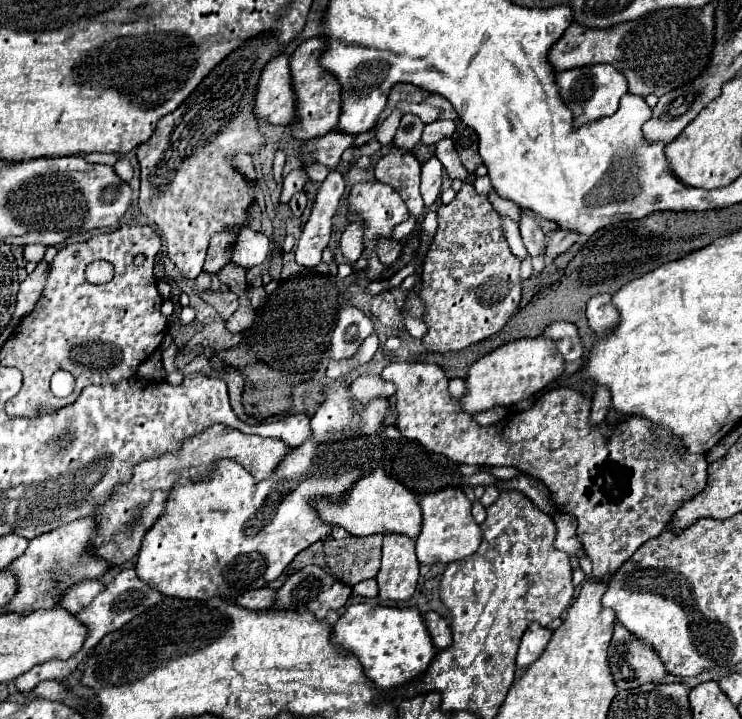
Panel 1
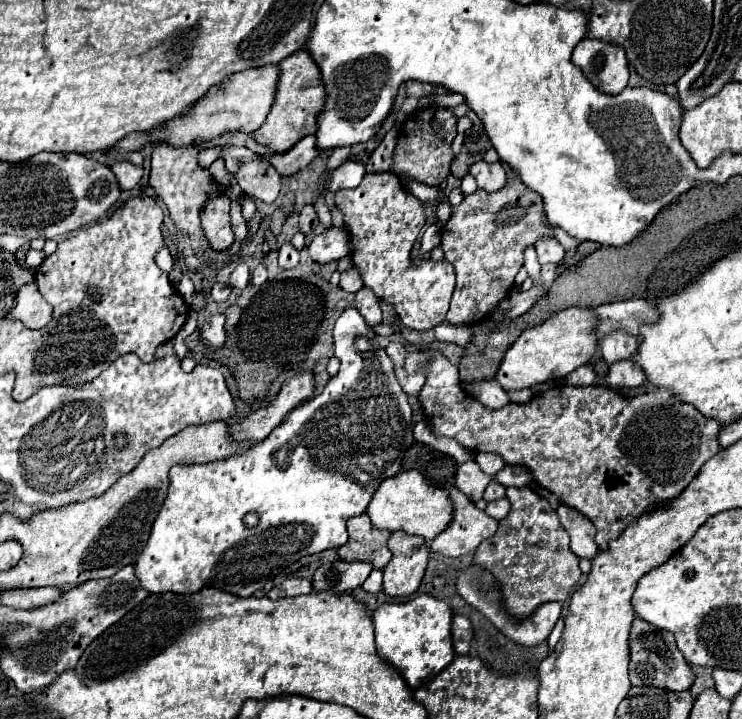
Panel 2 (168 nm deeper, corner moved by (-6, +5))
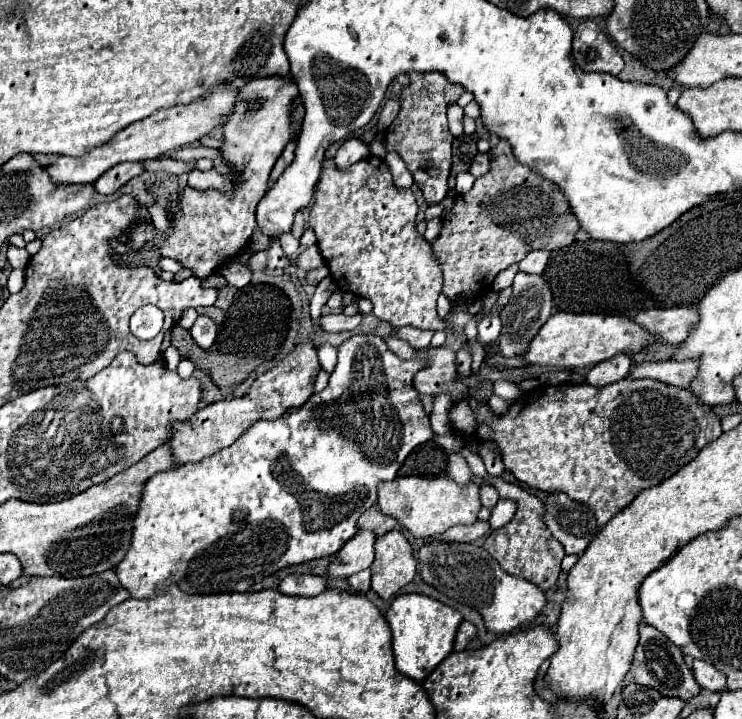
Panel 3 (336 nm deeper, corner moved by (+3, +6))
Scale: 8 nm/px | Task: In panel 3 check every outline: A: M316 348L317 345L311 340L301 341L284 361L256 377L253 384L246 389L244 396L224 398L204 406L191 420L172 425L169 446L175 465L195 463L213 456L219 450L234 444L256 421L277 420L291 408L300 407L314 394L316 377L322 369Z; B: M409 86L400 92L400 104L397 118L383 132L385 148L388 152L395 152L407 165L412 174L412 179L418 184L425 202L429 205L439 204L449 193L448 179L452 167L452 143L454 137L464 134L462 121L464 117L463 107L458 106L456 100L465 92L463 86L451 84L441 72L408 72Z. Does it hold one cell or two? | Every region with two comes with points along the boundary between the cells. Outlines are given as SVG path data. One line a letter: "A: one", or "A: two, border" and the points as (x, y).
A: one
B: two, border (455, 103), (450, 102), (446, 106), (447, 127), (454, 136)

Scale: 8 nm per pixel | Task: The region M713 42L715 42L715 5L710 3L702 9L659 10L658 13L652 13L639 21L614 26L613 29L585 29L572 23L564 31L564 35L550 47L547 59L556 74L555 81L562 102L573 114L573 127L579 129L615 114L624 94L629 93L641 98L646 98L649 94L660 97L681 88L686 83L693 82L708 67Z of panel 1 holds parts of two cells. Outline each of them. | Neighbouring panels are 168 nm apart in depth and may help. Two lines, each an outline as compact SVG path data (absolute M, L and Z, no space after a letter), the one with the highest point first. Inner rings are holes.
M715 5L702 9L666 9L639 21L614 26L613 29L585 29L572 23L564 35L550 47L547 55L554 73L593 64L611 65L627 81L627 93L641 98L649 94L660 97L705 72L715 42Z
M593 64L557 73L555 81L563 104L566 104L573 114L575 129L615 114L618 111L620 99L627 94L628 90L626 77L611 65L606 64Z

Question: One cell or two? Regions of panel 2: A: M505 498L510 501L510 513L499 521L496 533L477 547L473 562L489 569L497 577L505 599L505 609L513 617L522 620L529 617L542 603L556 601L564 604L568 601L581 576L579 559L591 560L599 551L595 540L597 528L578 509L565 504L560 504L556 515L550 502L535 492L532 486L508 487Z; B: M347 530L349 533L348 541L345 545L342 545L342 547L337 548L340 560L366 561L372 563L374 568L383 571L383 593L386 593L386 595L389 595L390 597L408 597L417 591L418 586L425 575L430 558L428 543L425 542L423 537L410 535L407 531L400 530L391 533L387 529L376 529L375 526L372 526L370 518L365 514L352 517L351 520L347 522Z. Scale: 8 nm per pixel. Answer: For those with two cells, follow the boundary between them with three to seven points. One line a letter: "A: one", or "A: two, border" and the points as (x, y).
A: two, border (558, 514), (559, 520), (569, 537), (569, 548), (579, 558)
B: two, border (391, 533), (386, 542), (391, 556), (381, 570)

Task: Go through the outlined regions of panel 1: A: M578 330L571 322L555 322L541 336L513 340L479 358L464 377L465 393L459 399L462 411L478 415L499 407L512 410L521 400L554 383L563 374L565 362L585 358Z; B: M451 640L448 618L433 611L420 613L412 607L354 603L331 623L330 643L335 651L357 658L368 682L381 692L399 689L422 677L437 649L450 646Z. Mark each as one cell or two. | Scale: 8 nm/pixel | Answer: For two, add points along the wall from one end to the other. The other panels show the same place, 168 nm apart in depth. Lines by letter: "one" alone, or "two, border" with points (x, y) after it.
A: two, border (541, 336), (547, 337), (554, 344), (555, 349), (565, 361)
B: two, border (423, 613), (422, 618), (425, 628), (429, 633), (431, 642), (437, 648)

